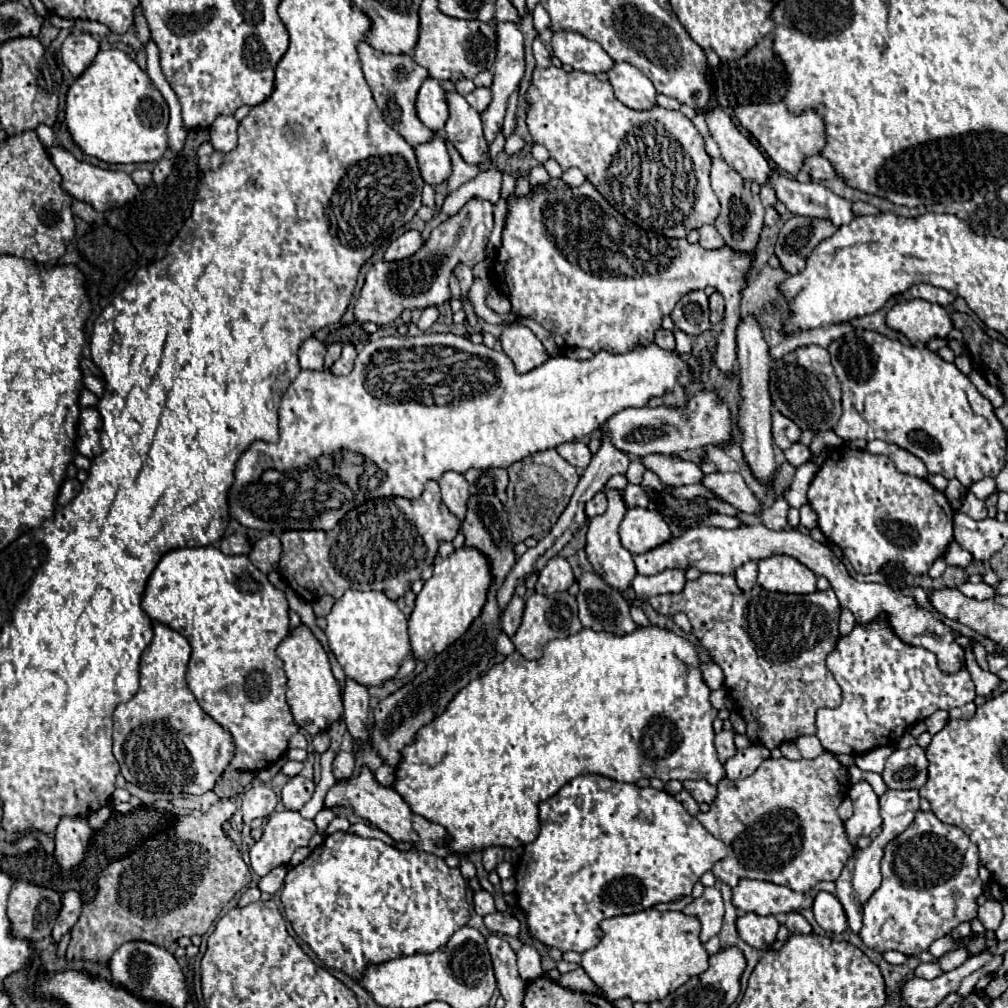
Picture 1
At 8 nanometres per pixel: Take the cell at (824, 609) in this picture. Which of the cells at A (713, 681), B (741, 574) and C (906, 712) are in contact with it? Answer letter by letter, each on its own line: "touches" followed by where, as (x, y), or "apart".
A: touches (722, 673)
B: touches (738, 584)
C: touches (836, 683)

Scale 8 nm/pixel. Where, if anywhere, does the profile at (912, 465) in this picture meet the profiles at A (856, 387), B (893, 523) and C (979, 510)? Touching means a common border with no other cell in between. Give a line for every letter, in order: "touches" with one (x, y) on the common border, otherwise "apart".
A: touches (903, 449)
B: touches (894, 464)
C: apart

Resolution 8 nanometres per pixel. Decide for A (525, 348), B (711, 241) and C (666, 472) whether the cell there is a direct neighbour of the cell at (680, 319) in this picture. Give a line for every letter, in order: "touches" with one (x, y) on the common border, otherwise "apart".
A: apart
B: apart
C: apart

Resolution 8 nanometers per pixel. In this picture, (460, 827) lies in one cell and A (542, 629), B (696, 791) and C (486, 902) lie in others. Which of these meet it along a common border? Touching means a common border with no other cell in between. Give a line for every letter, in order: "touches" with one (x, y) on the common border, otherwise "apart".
A: touches (545, 645)
B: touches (701, 779)
C: apart

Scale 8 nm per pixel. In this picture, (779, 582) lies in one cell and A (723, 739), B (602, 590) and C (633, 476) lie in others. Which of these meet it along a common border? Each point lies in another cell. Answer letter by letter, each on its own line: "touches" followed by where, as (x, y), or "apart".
A: apart
B: apart
C: apart

